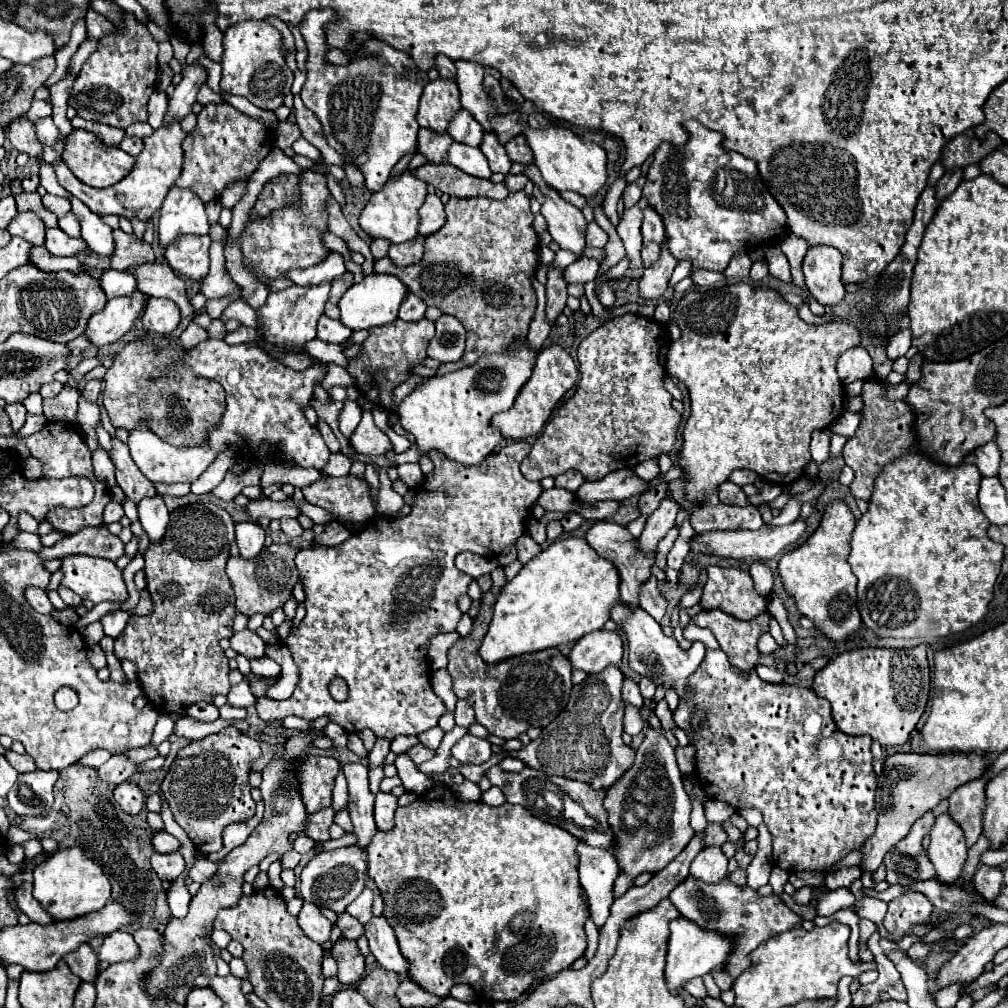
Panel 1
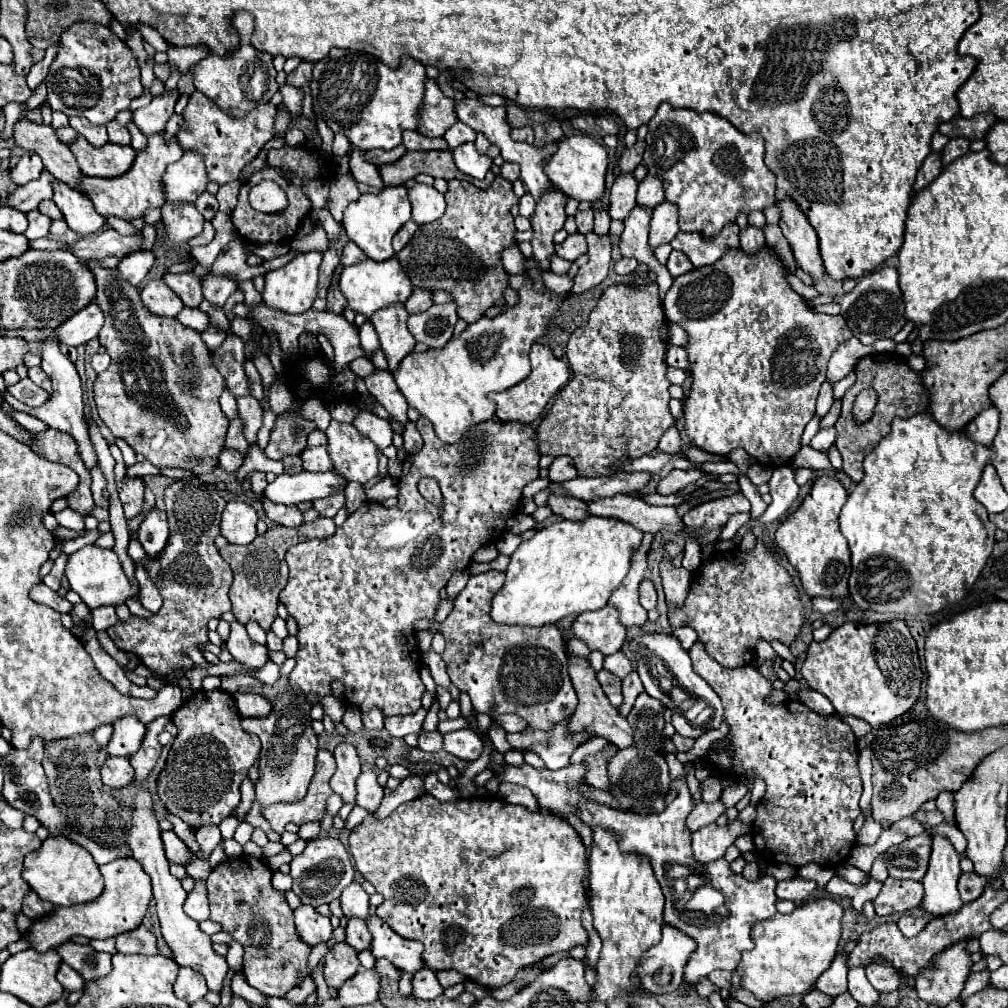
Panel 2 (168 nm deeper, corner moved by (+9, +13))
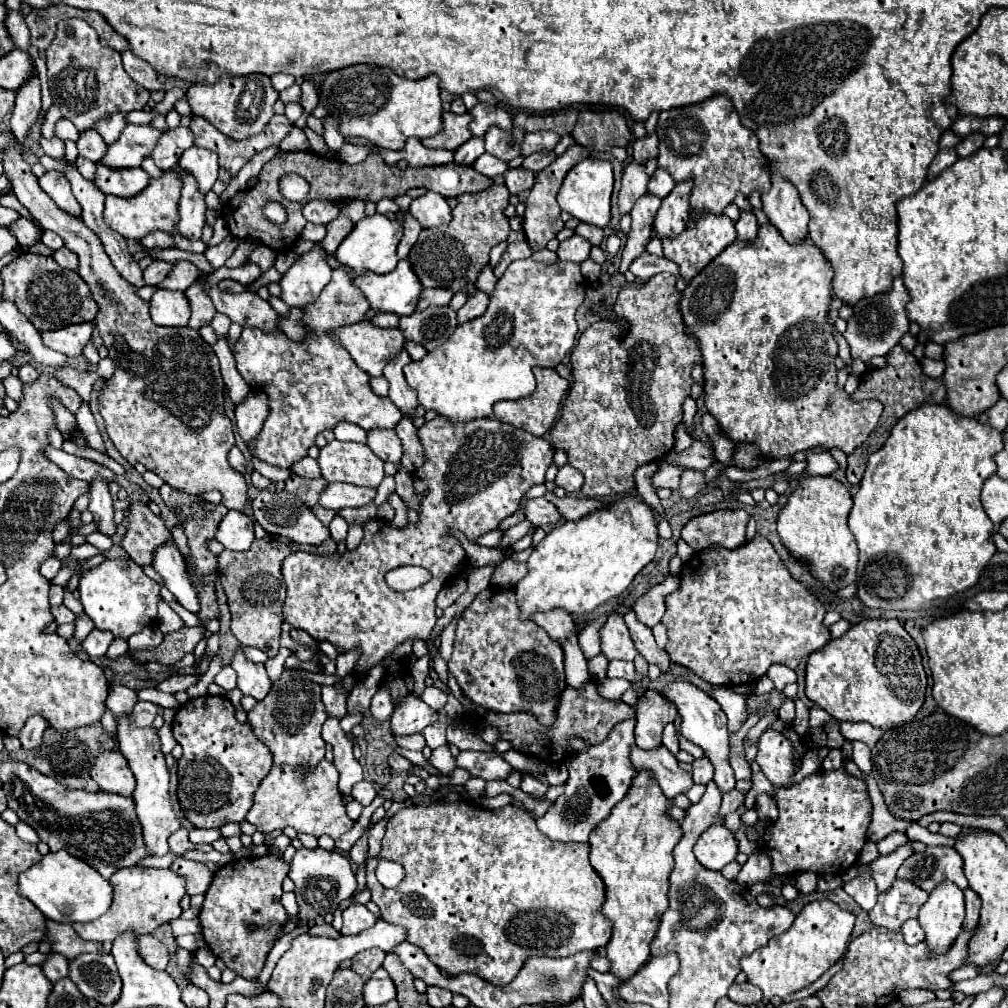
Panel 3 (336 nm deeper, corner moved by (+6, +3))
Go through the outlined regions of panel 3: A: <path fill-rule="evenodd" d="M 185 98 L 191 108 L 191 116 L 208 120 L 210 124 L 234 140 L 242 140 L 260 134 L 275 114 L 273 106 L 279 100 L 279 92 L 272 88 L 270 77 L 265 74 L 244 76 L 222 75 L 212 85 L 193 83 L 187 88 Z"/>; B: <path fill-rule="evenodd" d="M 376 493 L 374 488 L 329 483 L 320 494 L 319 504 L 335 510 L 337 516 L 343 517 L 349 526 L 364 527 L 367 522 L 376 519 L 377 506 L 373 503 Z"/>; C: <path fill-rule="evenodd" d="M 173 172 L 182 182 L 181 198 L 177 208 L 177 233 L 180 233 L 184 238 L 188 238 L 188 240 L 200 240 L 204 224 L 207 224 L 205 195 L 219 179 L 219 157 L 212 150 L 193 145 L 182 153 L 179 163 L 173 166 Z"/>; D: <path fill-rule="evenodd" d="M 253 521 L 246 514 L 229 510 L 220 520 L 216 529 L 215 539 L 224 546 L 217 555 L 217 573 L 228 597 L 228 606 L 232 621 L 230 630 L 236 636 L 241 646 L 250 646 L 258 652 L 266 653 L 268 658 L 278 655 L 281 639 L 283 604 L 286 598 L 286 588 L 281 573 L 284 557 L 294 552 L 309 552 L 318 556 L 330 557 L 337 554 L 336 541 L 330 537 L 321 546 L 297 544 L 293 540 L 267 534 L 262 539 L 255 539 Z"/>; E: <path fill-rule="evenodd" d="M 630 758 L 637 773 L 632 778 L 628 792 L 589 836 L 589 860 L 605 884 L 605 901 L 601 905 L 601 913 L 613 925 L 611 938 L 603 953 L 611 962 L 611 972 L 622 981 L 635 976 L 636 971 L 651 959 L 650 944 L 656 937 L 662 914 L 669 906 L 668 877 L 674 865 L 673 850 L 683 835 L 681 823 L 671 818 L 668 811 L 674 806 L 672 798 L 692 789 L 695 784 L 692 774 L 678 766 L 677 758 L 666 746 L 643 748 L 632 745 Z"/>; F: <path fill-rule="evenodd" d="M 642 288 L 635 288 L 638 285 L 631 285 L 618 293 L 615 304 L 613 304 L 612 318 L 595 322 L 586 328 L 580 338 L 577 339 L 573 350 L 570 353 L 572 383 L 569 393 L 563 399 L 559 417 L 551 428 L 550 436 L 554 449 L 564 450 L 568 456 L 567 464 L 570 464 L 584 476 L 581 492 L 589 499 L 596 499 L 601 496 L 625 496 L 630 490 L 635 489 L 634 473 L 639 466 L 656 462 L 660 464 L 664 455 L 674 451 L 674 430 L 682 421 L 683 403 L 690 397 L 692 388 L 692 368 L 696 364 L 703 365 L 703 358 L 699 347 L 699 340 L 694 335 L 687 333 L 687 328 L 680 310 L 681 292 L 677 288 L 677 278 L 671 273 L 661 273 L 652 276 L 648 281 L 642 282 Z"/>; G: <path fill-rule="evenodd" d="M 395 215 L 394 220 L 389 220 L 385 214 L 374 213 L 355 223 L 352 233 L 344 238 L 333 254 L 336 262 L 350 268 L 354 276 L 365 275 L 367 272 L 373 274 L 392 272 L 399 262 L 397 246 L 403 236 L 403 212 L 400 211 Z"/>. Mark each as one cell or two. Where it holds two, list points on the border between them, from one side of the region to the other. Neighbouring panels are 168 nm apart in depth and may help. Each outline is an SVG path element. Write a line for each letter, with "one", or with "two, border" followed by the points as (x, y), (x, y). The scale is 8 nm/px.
A: one
B: two, border (372, 503), (370, 502), (359, 507), (343, 507), (337, 513)
C: two, border (179, 162), (179, 165), (194, 178), (204, 195)
D: two, border (254, 538), (247, 549), (224, 549)
E: two, border (637, 770), (640, 768), (647, 769), (656, 780), (659, 788), (671, 799)
F: one
G: one

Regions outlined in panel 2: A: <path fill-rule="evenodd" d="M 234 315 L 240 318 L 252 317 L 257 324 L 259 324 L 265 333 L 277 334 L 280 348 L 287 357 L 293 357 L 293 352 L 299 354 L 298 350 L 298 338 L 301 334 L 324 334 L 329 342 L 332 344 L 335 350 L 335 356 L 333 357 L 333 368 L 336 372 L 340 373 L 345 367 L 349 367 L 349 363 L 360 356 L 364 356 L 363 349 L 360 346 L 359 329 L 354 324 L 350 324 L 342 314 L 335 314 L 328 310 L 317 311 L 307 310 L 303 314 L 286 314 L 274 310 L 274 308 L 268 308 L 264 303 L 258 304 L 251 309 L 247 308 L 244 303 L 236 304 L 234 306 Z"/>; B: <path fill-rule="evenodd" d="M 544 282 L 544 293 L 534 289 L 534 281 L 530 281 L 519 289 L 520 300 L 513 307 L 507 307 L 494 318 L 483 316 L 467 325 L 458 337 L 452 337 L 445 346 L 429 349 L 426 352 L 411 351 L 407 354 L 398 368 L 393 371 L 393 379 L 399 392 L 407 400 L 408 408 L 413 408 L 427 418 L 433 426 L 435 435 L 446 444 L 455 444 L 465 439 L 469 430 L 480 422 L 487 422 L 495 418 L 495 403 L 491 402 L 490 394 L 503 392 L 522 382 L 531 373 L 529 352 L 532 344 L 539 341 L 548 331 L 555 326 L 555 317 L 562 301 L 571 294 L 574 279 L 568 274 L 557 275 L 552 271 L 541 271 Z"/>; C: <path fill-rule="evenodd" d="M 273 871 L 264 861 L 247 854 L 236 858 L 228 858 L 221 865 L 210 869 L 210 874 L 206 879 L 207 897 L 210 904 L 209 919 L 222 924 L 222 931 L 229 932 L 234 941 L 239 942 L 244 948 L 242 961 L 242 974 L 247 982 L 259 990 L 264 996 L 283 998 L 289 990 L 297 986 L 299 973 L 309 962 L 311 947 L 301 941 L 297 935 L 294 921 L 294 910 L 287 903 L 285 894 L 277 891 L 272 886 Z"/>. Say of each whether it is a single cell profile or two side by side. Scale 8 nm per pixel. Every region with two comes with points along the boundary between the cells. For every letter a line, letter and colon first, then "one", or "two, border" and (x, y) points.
A: one
B: one
C: one

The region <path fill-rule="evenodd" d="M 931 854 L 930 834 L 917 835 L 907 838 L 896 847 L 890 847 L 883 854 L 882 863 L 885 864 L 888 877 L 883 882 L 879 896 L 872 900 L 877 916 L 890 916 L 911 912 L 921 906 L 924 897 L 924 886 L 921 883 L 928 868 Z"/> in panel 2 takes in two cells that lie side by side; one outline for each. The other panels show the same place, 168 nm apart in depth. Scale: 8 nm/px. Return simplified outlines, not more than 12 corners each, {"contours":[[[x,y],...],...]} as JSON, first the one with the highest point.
{"contours":[[[930,834],[907,838],[883,854],[888,877],[921,881]],[[887,877],[872,900],[877,916],[921,906],[920,881]]]}

